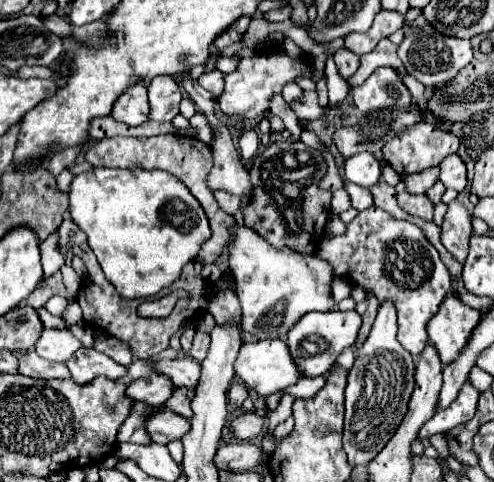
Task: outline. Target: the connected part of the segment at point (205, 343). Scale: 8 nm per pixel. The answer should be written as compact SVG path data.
M196 332L188 356L194 358L196 362L202 362L204 356L206 356L206 352L208 352L208 346L210 346L210 336L206 336L206 334L202 334L202 332Z

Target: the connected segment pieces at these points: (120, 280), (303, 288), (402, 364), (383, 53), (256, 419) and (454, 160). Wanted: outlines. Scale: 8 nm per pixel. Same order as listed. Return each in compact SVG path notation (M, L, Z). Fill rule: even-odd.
M94 168L92 172L78 174L70 188L70 214L72 220L86 232L88 244L94 250L106 278L114 284L122 298L150 298L160 290L174 284L182 268L194 260L212 230L200 202L188 188L174 176L162 170L112 170Z
M236 226L234 242L230 244L230 270L236 280L236 294L242 304L242 328L256 334L260 340L286 338L292 328L306 312L320 310L328 312L336 306L332 296L332 282L336 274L318 254L304 256L290 248L272 248L252 228Z
M386 300L378 306L376 322L368 340L358 348L346 384L346 418L344 418L344 450L352 466L370 462L394 436L400 426L410 394L414 390L412 354L396 340L396 306Z
M388 38L380 40L380 44L378 44L372 52L360 56L360 68L358 68L358 72L348 80L348 84L350 84L350 86L360 86L360 84L362 84L376 68L380 68L380 66L390 66L390 68L394 68L394 70L398 70L398 72L406 72L404 64L402 64L402 62L398 60L398 56L396 56L396 44L392 44Z
M244 412L232 422L232 432L238 440L258 438L264 432L266 416L258 416L256 412Z
M452 154L442 160L440 164L440 182L444 182L446 188L454 188L458 192L466 186L466 164L458 154Z

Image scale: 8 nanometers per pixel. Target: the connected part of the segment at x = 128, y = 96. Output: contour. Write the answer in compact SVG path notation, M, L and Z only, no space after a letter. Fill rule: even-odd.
M132 86L126 88L114 108L112 108L112 118L130 126L138 126L148 120L148 94L144 86Z

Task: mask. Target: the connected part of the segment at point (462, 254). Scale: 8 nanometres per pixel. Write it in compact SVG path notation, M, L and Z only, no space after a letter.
M452 200L448 204L448 212L442 224L442 244L460 264L466 260L470 236L472 236L470 214L458 200Z

